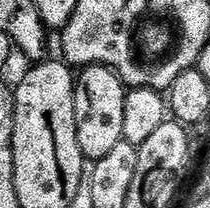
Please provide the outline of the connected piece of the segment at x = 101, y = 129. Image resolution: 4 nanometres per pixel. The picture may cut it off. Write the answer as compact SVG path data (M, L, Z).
M96 64L80 69L75 80L75 130L79 138L79 150L86 161L96 162L125 139L123 134L123 102L126 94L125 83L111 68Z

